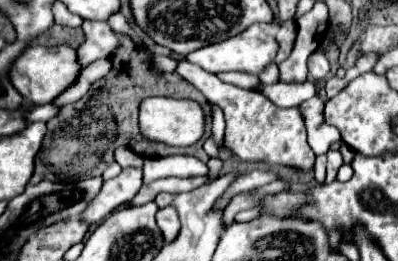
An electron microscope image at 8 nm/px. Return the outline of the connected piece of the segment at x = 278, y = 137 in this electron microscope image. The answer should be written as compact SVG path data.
M178 60L176 74L180 74L186 82L196 86L212 104L222 108L224 118L226 118L224 144L240 160L264 162L268 166L288 166L288 168L296 168L302 172L312 170L316 154L312 152L312 148L306 140L304 118L298 108L278 108L266 96L262 96L262 92L224 84L218 76L214 76L186 60Z

